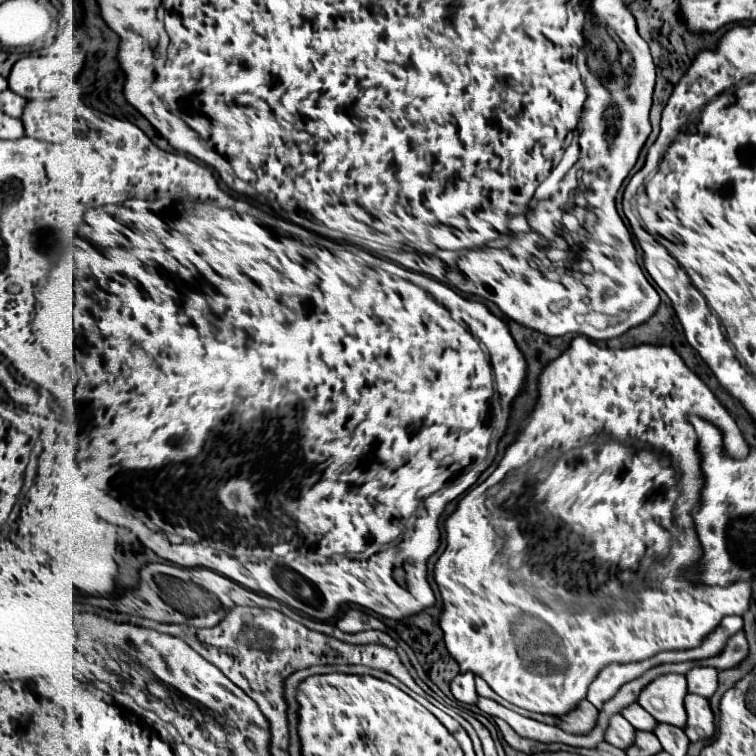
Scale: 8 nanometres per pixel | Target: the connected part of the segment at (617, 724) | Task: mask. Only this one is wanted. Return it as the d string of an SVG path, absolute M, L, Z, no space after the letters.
M615 715L615 717L611 717L605 741L619 749L629 749L635 745L635 733L637 733L637 729L631 727L631 723L623 715Z

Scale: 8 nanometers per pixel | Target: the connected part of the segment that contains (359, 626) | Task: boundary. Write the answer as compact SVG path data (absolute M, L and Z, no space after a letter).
M350 608L337 621L337 627L345 633L359 633L359 631L367 631L367 629L381 629L387 631L387 625L377 619L375 615L369 615L365 611L359 611L359 608Z

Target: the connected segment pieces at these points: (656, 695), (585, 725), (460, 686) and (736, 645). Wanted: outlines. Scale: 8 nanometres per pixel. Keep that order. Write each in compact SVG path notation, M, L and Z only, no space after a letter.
M663 675L649 683L637 703L647 709L659 723L669 723L675 727L685 727L685 697L687 697L687 679L685 675Z
M583 699L583 703L579 703L579 707L575 707L575 711L563 715L563 717L551 717L551 715L539 715L539 713L531 713L531 711L517 711L519 715L531 717L535 721L543 721L547 725L555 725L561 727L565 733L573 733L573 735L587 735L589 731L593 731L595 723L597 723L597 709L593 703L589 703L587 699Z
M463 673L451 681L451 693L463 703L477 703L479 695L475 689L475 673Z
M739 631L727 641L727 647L721 655L711 657L711 659L703 659L703 665L715 667L715 669L731 669L731 667L739 665L747 657L747 653L749 653L749 643L745 639L745 633Z

